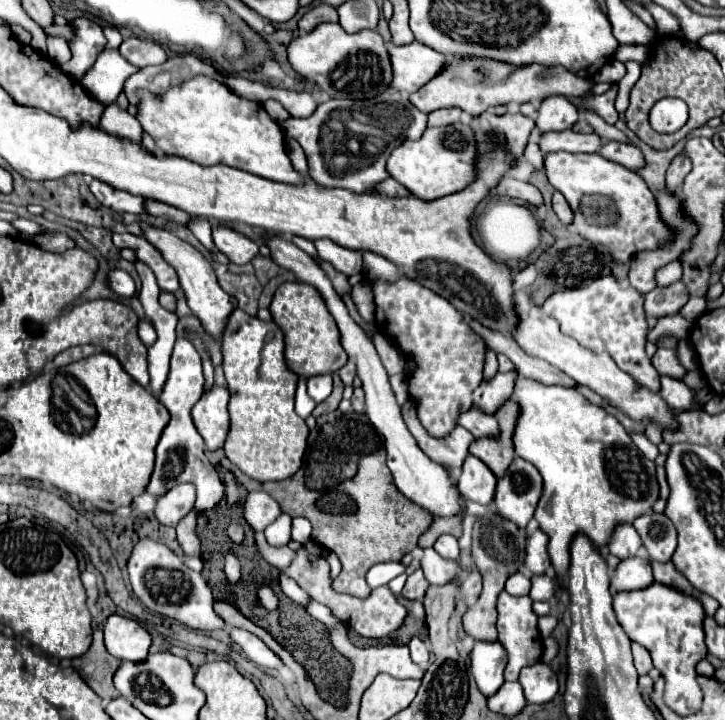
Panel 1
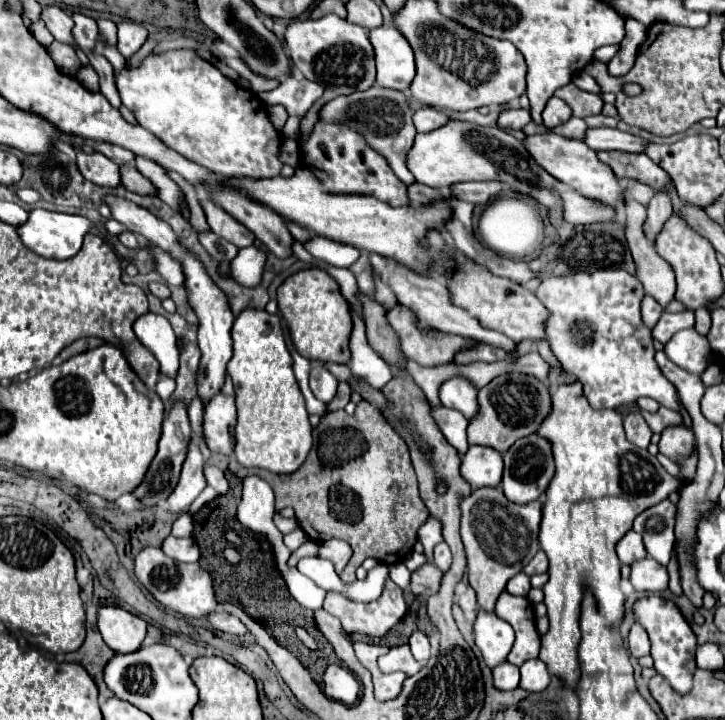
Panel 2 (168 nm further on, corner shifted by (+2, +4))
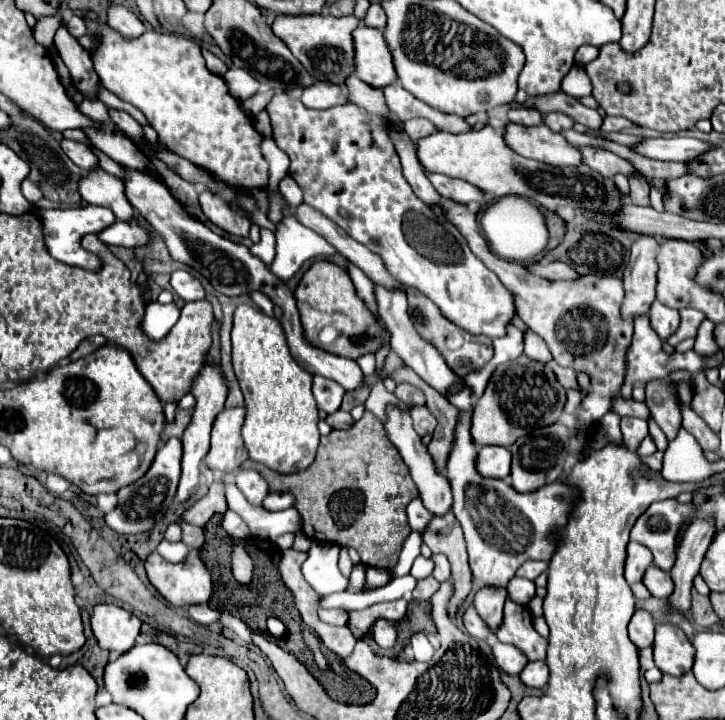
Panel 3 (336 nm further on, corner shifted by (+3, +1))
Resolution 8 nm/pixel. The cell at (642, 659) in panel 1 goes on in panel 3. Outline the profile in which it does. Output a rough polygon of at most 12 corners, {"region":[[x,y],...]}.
{"region":[[636,612],[628,624],[638,650],[652,646],[652,616]]}

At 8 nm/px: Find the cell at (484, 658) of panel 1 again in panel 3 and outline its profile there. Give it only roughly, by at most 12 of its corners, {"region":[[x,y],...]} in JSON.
{"region":[[480,588],[474,608],[492,634],[504,620],[506,590]]}

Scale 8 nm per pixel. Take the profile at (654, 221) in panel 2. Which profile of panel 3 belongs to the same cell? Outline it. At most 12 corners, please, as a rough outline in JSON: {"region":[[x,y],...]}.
{"region":[[652,234],[632,244],[624,270],[622,316],[638,316],[656,300]]}

